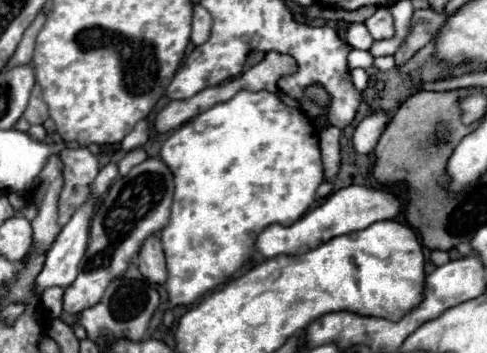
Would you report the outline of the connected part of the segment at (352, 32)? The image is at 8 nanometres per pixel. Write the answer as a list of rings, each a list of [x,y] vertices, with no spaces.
[[[351,23],[347,27],[347,43],[351,47],[355,47],[355,49],[367,51],[371,47],[373,39],[371,39],[371,35],[369,35],[369,31],[367,31],[367,27],[363,23]]]

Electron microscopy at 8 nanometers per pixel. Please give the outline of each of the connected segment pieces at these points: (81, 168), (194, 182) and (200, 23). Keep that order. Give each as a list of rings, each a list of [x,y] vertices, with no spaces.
[[[87,147],[63,149],[59,155],[65,165],[63,167],[65,185],[59,199],[59,225],[65,225],[75,213],[75,209],[83,205],[85,199],[89,197],[91,181],[95,181],[99,173],[99,163],[97,157]]]
[[[239,91],[231,101],[219,103],[185,125],[161,147],[161,159],[171,167],[175,195],[167,227],[161,231],[163,251],[167,259],[167,293],[169,299],[159,307],[149,323],[149,335],[163,321],[163,313],[175,305],[191,305],[217,285],[225,283],[235,271],[247,265],[255,255],[255,239],[267,225],[291,225],[307,213],[315,201],[315,191],[323,183],[323,165],[319,151],[319,135],[309,117],[301,109],[291,109],[269,91]]]
[[[201,5],[193,7],[193,33],[191,33],[191,43],[193,45],[203,45],[211,35],[211,15],[207,9]]]

